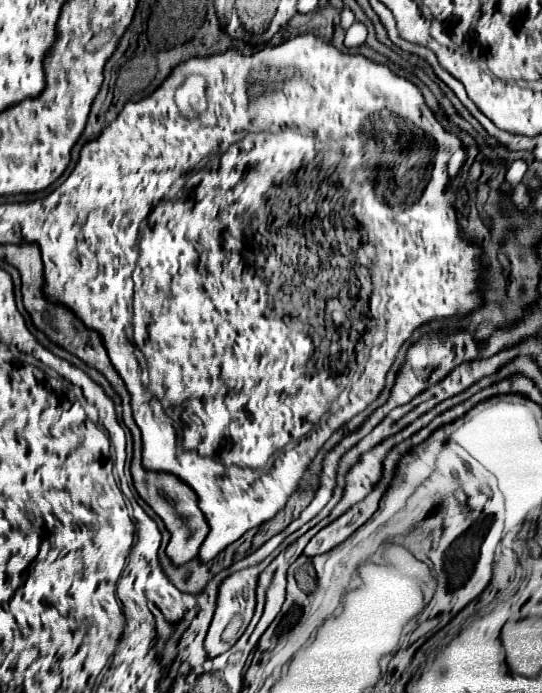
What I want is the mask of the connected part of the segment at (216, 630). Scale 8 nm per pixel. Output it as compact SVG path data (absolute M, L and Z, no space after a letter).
M211 624L209 632L207 632L207 638L205 638L205 650L207 650L209 658L219 656L233 646L233 642L223 642L223 638L221 638L225 628L227 628L227 624Z

